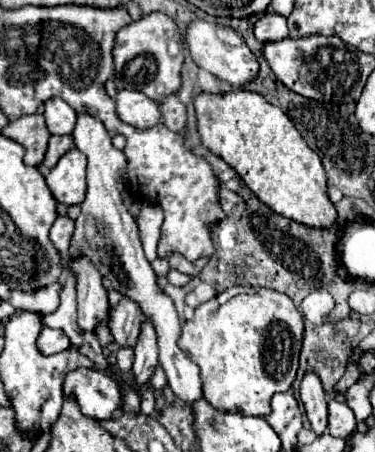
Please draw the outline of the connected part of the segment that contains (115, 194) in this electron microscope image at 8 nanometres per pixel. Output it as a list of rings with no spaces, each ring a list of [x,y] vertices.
[[[78,114],[76,128],[74,128],[72,136],[74,136],[76,148],[82,154],[86,154],[86,158],[88,158],[88,168],[86,168],[88,190],[86,190],[86,198],[80,206],[82,214],[76,220],[76,232],[70,242],[68,258],[74,258],[78,254],[88,256],[98,266],[102,276],[110,276],[112,284],[140,306],[146,320],[154,326],[154,330],[158,334],[160,366],[164,368],[166,378],[170,380],[172,392],[178,394],[186,404],[190,404],[202,396],[200,370],[176,344],[176,340],[180,336],[180,318],[178,318],[176,306],[174,306],[172,298],[160,288],[158,276],[142,252],[136,220],[124,206],[124,200],[122,200],[126,196],[124,152],[120,152],[112,146],[104,124],[90,114]]]

